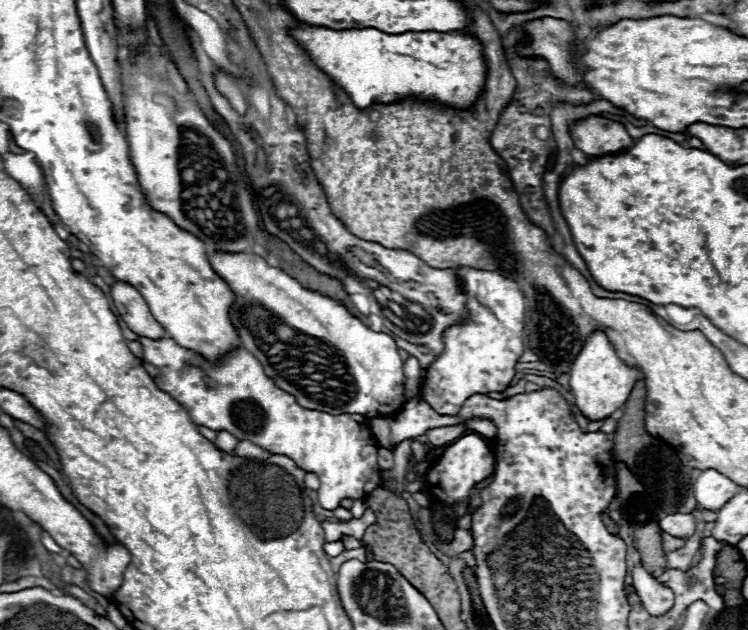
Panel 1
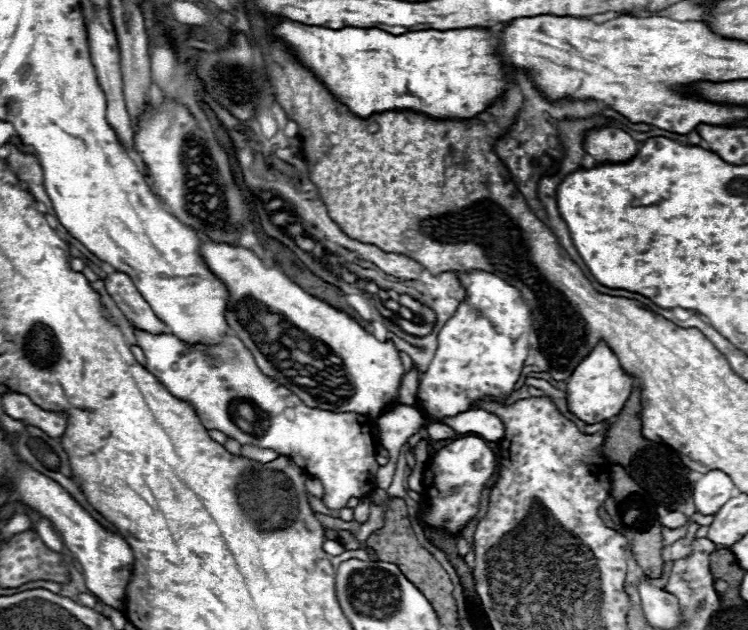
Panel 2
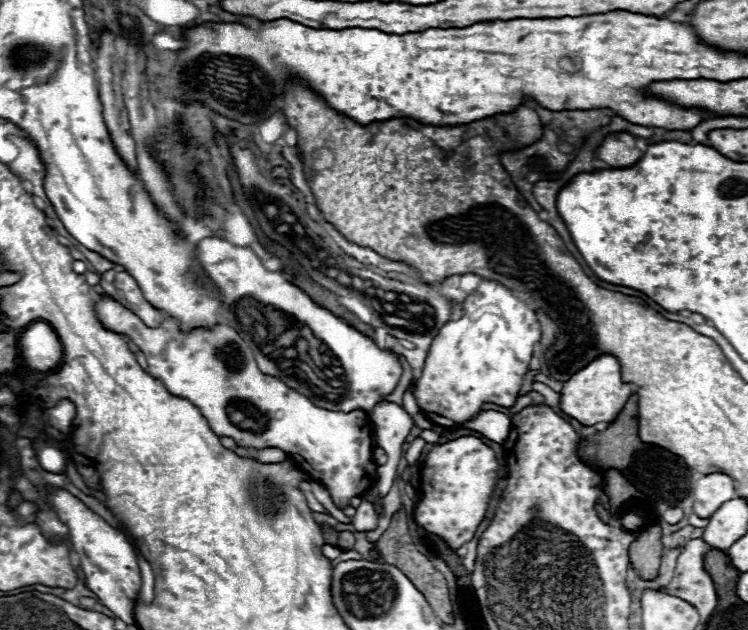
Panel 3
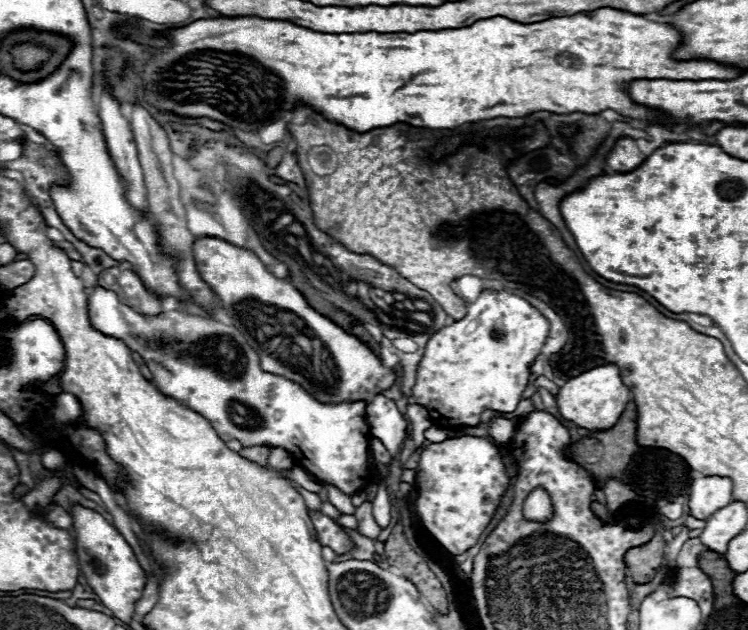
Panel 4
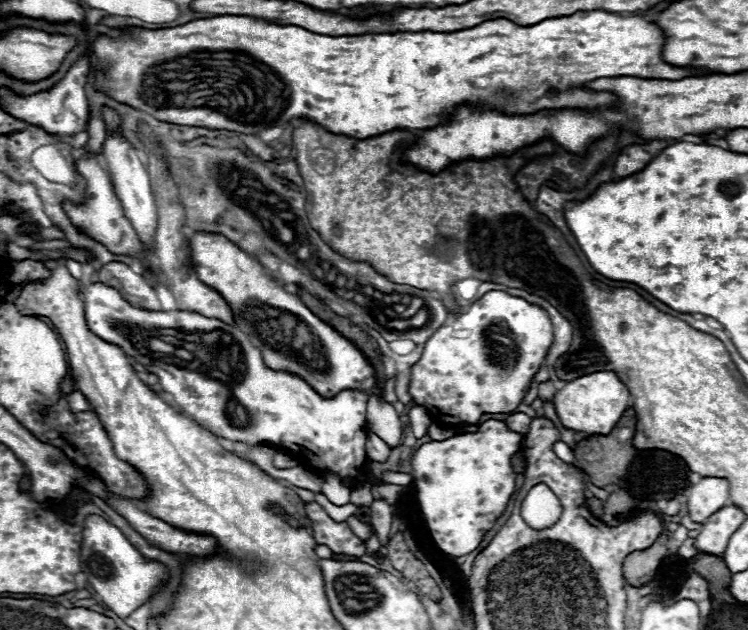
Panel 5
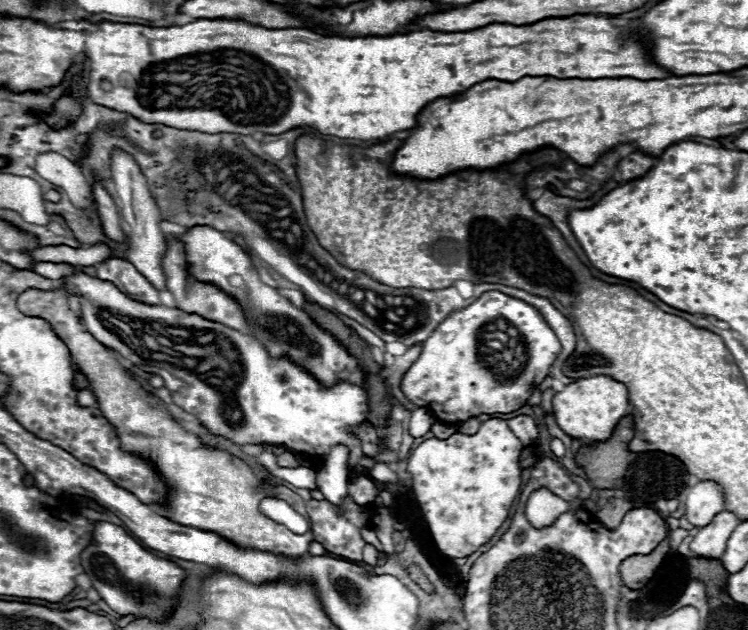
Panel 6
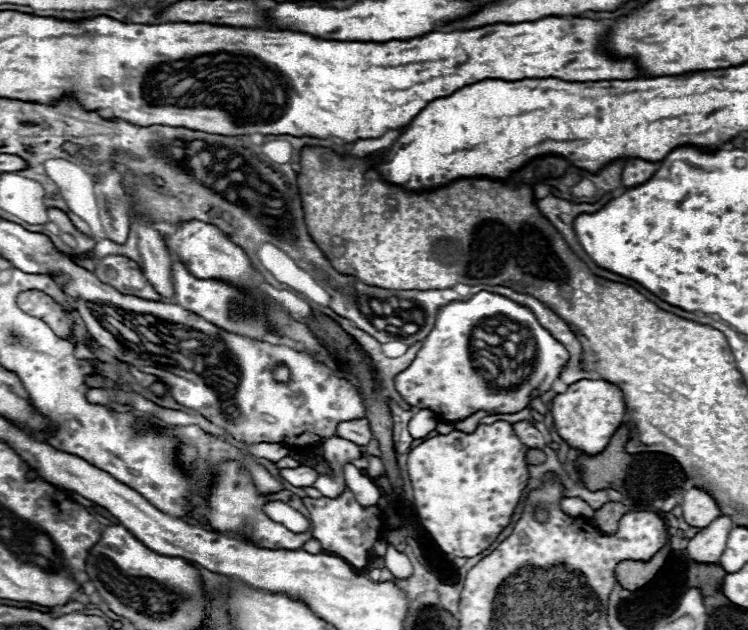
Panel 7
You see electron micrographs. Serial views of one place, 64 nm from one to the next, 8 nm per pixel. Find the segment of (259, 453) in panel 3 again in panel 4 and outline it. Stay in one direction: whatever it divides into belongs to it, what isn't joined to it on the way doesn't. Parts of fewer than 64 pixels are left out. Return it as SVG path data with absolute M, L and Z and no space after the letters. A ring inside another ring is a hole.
M270 448L270 456L268 456L268 464L272 468L290 468L294 464L290 452L282 450L282 448Z

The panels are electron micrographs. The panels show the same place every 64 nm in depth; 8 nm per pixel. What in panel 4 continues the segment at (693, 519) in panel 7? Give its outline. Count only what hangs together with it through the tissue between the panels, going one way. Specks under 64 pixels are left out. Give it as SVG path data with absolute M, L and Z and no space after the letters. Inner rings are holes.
M702 476L688 490L690 514L706 520L710 514L732 502L732 480L726 476Z

